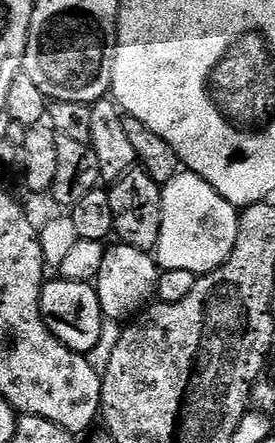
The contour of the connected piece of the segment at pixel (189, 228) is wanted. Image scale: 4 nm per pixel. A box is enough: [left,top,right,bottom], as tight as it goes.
[154,172,240,275]

